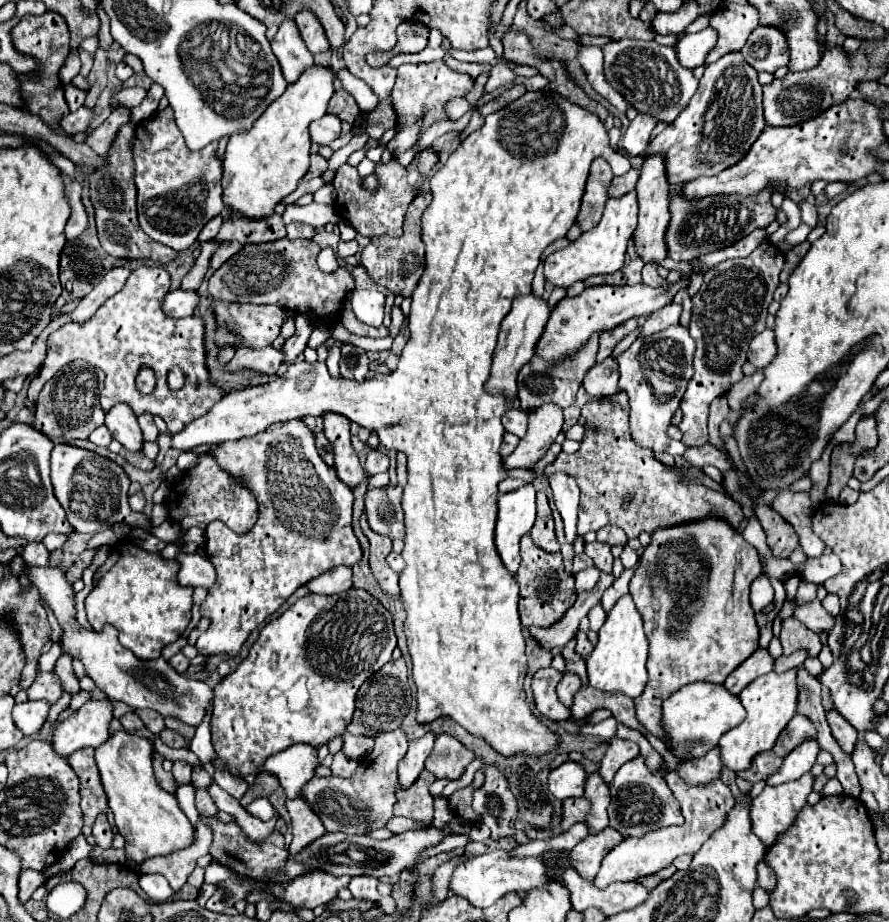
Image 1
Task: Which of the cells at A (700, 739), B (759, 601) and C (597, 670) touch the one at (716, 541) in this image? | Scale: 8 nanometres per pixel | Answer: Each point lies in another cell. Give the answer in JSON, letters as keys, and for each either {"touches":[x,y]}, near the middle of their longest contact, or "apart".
{"A":{"touches":[673,693]},"B":{"touches":[750,592]},"C":{"touches":[647,642]}}

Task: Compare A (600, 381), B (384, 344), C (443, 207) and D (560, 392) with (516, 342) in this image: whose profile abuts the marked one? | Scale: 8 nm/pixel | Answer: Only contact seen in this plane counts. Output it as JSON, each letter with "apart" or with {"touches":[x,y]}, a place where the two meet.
{"A":"apart","B":"apart","C":{"touches":[494,350]},"D":{"touches":[517,373]}}

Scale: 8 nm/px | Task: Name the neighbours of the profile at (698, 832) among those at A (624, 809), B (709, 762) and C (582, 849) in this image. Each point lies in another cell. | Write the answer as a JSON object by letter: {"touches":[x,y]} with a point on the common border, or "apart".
{"A":{"touches":[669,825]},"B":{"touches":[694,784]},"C":{"touches":[604,856]}}

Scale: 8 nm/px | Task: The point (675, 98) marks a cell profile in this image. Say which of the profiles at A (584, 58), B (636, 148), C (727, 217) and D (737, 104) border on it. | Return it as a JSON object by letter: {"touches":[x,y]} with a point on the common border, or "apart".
{"A":{"touches":[608,82]},"B":{"touches":[650,115]},"C":"apart","D":{"touches":[687,103]}}

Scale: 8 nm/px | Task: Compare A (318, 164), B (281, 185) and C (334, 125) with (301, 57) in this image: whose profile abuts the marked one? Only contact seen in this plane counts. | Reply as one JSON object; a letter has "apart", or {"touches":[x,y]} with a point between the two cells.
{"A":"apart","B":{"touches":[301,74]},"C":"apart"}

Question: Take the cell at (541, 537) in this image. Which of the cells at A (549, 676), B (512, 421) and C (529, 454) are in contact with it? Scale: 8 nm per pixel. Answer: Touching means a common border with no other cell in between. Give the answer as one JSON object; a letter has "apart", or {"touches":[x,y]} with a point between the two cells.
{"A":"apart","B":"apart","C":"apart"}

